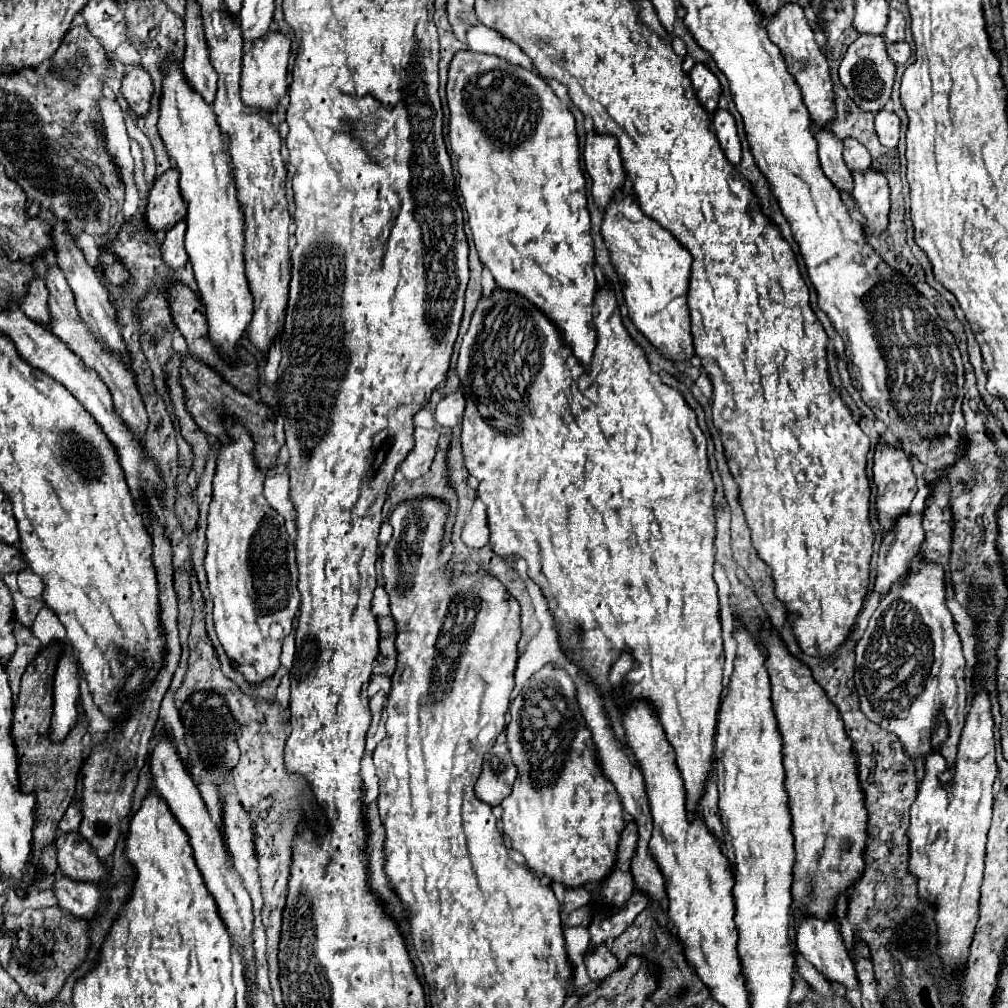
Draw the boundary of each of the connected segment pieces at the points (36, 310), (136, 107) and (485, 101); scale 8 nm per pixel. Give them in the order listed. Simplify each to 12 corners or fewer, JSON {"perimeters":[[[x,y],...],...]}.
{"perimeters":[[[33,277],[19,307],[29,319],[47,325],[47,287]],[[141,65],[123,77],[121,95],[135,115],[149,111],[153,83]],[[457,51],[449,145],[481,261],[589,367],[575,117]]]}

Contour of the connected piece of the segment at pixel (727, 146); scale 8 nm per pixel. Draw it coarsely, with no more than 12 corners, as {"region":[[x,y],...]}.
{"region":[[717,109],[713,129],[731,163],[741,161],[735,119]]}

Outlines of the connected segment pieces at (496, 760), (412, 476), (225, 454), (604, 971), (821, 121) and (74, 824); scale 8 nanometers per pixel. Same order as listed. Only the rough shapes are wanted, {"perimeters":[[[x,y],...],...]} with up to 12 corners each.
{"perimeters":[[[507,745],[483,761],[477,799],[499,805],[517,777]],[[415,429],[415,447],[401,463],[407,481],[429,471],[439,431]],[[227,419],[205,571],[217,637],[251,683],[299,609],[295,543]],[[605,943],[583,955],[593,981],[607,977],[619,961]],[[803,7],[767,23],[815,127],[835,117],[827,57]],[[69,807],[59,821],[63,833],[77,831],[81,811]]]}

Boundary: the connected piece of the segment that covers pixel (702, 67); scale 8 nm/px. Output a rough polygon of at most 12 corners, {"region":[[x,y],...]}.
{"region":[[695,63],[689,77],[709,113],[721,97],[719,79],[705,63]]}

